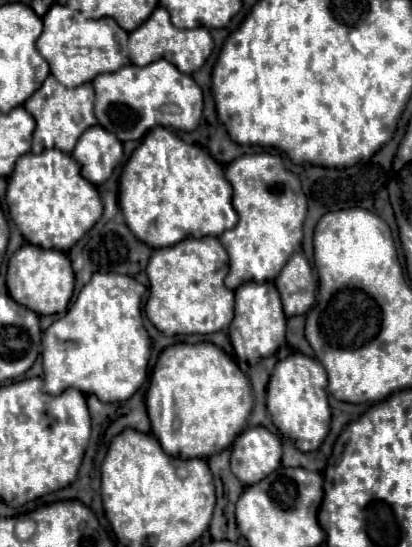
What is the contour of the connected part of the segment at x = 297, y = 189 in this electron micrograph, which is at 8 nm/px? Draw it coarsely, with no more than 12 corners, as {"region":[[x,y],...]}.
{"region":[[276,154],[226,166],[238,224],[226,286],[274,280],[300,250],[306,196]]}

